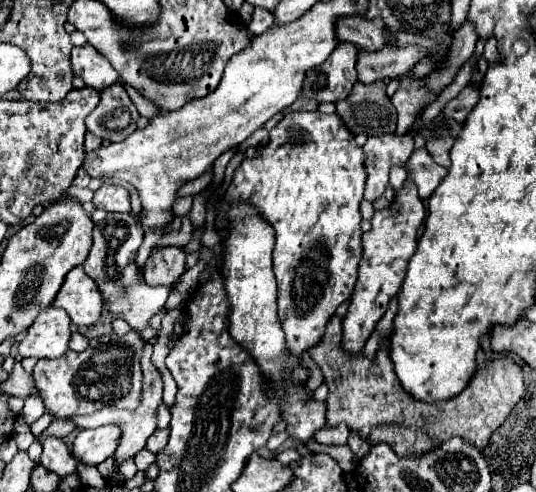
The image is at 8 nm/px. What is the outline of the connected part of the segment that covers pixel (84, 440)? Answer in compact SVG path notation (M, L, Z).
M105 425L101 429L79 431L73 445L73 453L87 465L99 465L115 453L119 435L121 431L117 425Z

